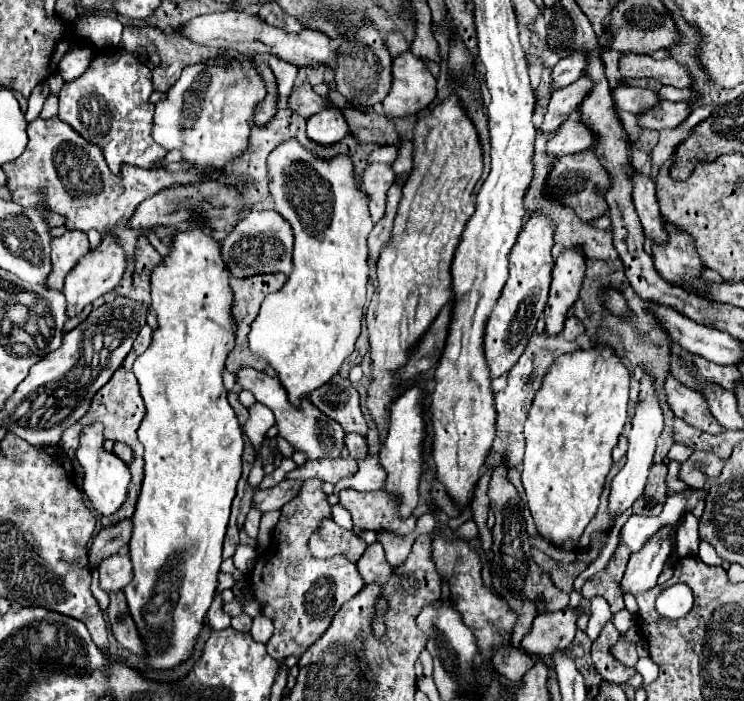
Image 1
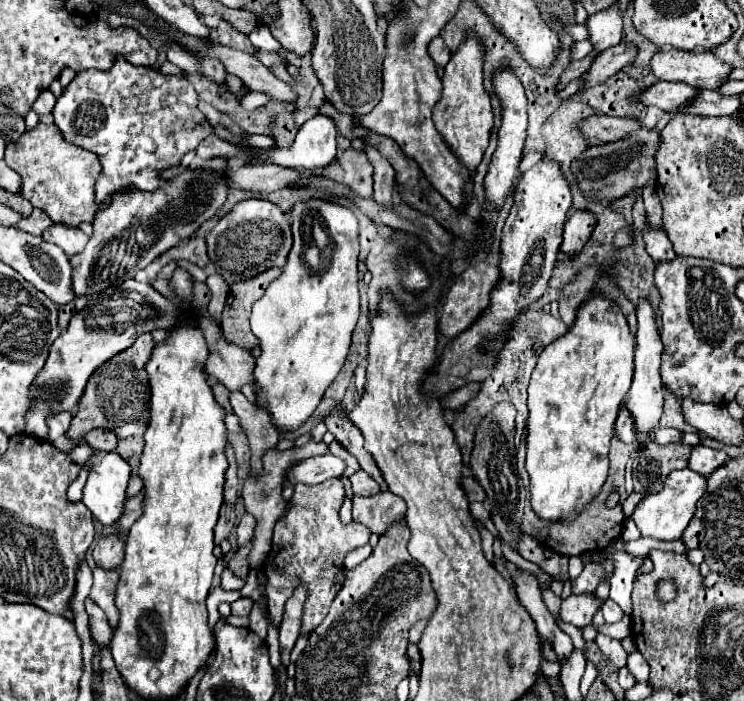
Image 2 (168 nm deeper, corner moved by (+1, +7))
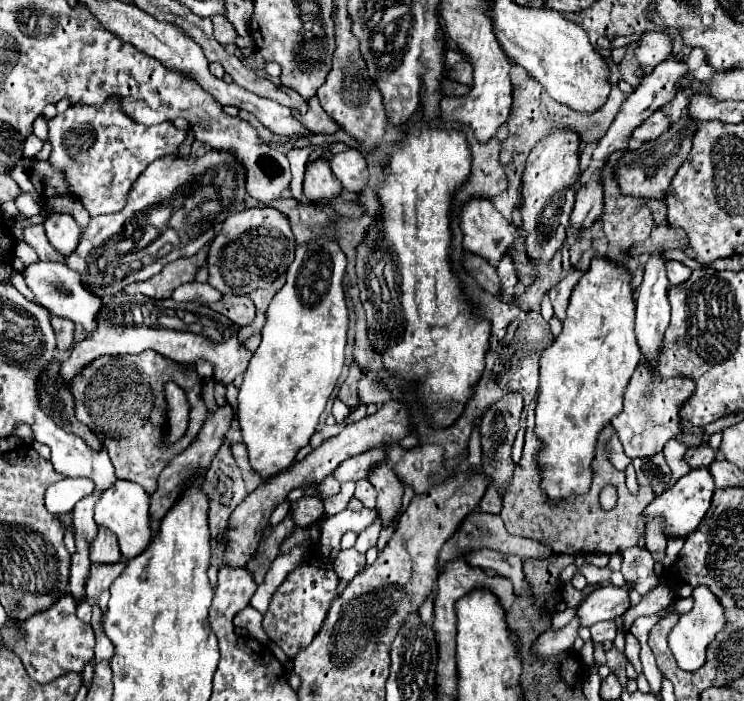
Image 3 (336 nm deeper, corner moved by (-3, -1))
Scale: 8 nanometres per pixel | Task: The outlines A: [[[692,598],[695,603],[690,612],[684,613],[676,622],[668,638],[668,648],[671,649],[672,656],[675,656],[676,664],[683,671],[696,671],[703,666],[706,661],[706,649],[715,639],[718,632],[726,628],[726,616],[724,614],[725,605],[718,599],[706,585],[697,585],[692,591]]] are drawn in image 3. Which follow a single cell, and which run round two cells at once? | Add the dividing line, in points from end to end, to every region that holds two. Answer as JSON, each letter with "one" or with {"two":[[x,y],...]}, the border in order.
{"A":"one"}

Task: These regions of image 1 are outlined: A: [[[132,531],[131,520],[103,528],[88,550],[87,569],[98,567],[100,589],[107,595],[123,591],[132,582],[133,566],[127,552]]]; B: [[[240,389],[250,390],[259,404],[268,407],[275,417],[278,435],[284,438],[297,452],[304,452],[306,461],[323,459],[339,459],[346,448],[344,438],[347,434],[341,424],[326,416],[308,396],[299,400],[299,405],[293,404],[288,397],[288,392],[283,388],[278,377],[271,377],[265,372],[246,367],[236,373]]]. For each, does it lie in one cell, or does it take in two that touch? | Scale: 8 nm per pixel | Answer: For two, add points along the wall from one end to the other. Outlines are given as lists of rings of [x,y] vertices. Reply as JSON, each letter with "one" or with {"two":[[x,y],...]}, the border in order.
{"A":{"two":[[126,552],[110,555],[98,566]]},"B":"one"}

